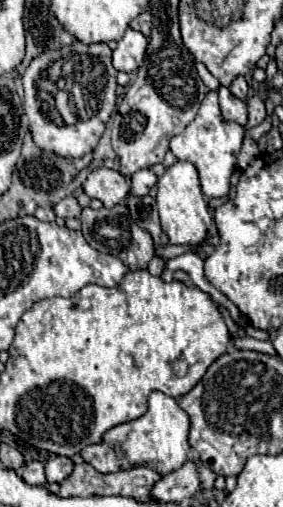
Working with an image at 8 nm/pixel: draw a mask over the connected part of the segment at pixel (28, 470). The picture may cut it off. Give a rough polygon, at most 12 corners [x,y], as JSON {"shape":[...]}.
{"shape":[[30,461],[20,475],[30,485],[44,485],[44,465]]}

